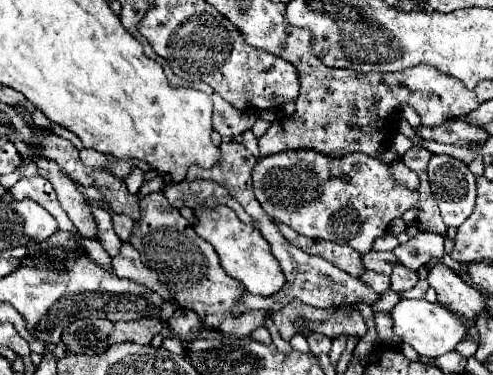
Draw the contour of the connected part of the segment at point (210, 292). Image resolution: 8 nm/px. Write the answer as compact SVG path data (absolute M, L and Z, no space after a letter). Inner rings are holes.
M163 192L149 194L143 198L143 218L135 222L135 230L131 232L129 242L139 250L143 264L157 272L159 280L171 290L175 302L181 308L189 308L201 316L201 320L213 328L215 332L227 334L231 338L247 338L251 332L259 326L265 326L265 322L271 318L277 326L283 340L291 340L295 334L309 334L305 328L297 328L295 322L325 322L329 316L337 312L337 306L329 308L315 308L309 304L303 304L301 300L293 300L287 306L283 306L277 312L265 312L265 310L253 310L243 314L233 314L233 306L247 294L245 286L239 284L235 278L227 276L221 268L221 262L217 258L217 252L195 234L193 226L179 214L177 208L173 208Z

